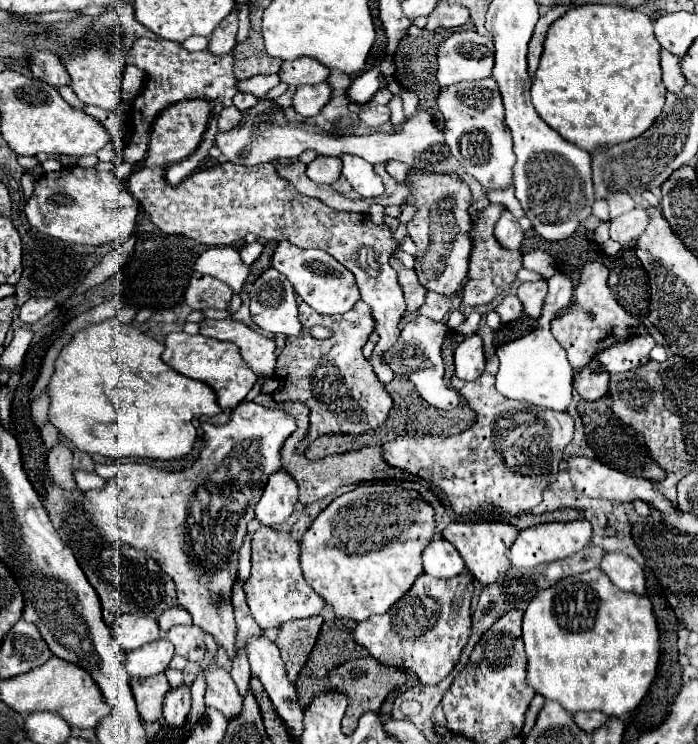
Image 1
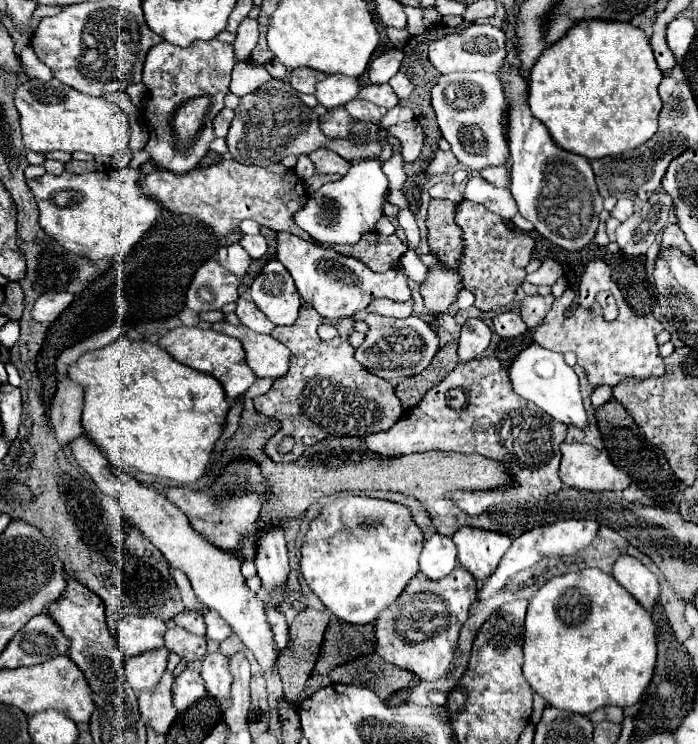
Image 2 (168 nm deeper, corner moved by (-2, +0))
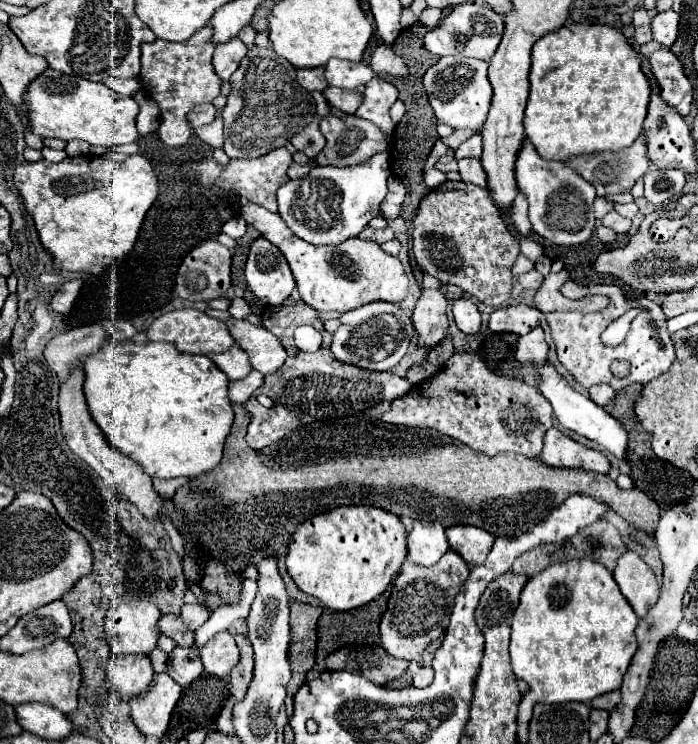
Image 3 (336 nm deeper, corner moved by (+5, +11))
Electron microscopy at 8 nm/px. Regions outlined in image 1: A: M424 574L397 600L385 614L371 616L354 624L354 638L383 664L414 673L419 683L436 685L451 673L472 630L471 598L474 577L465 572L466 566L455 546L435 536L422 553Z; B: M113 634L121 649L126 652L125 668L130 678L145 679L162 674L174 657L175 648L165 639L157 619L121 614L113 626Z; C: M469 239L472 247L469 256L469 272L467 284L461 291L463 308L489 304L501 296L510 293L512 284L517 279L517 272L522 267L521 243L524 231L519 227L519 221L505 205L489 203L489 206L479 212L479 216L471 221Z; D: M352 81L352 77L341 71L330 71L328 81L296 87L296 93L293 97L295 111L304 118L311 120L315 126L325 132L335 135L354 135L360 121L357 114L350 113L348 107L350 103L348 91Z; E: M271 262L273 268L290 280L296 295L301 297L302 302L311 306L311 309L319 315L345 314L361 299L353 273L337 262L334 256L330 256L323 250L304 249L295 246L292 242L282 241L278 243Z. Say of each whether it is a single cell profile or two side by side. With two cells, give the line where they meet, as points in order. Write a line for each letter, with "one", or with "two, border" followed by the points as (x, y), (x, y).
A: two, border (464, 572), (446, 578), (438, 578), (429, 573), (424, 573)
B: two, border (163, 637), (149, 641), (126, 653)
C: two, border (506, 209), (500, 214), (493, 228), (494, 236), (505, 247), (519, 250)
D: two, border (328, 80), (331, 88), (329, 100), (310, 119)
E: one

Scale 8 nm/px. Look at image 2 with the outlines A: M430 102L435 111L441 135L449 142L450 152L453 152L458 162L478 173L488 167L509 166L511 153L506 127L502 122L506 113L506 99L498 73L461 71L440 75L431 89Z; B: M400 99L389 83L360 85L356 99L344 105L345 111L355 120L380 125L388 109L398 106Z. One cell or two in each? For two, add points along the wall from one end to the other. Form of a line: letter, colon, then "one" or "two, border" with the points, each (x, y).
A: one
B: two, border (356, 99), (368, 100), (387, 109)

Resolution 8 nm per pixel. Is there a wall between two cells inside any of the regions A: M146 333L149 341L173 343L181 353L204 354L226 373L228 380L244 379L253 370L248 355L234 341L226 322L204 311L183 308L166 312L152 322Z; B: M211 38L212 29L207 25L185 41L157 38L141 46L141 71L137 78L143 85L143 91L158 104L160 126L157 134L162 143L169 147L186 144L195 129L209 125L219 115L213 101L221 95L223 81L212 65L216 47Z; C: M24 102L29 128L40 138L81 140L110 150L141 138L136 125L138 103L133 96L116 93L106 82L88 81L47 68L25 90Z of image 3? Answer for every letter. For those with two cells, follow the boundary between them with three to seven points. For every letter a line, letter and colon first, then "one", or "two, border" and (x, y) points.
A: one
B: two, border (212, 103), (198, 103), (186, 114), (187, 123), (194, 130)
C: one

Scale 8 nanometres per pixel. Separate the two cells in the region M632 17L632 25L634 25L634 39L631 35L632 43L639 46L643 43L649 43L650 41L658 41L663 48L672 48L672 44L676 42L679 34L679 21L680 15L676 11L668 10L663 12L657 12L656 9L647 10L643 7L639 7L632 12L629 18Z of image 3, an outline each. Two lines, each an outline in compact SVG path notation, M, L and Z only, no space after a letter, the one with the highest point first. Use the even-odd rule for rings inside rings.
M639 7L632 12L629 17L632 17L632 25L634 25L634 39L631 35L632 43L638 44L640 46L643 43L649 43L653 40L651 23L656 14L656 9L647 10L643 7Z
M676 11L657 12L651 23L654 41L658 41L663 48L672 48L679 34L680 15Z

